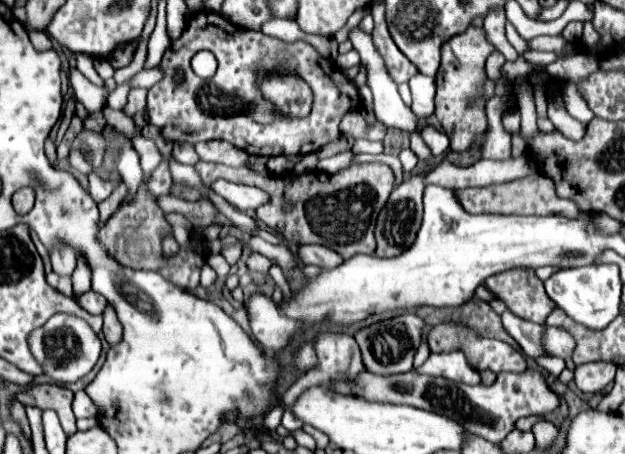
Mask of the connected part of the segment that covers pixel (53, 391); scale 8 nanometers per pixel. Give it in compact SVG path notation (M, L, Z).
M36 385L24 393L18 393L16 397L22 405L38 407L40 411L46 411L46 409L56 411L64 433L72 435L78 431L76 429L76 417L70 409L72 397L74 397L74 393L70 389L60 387L60 385Z

